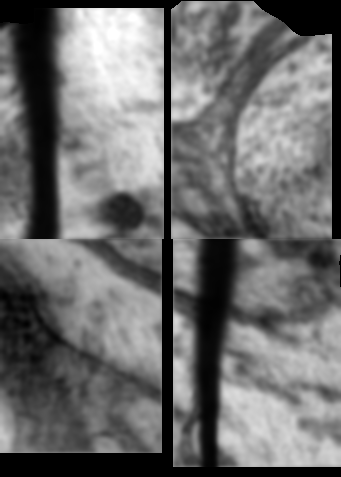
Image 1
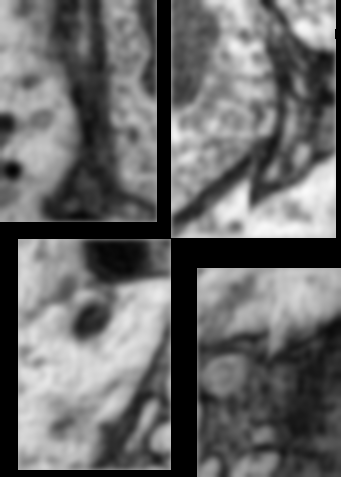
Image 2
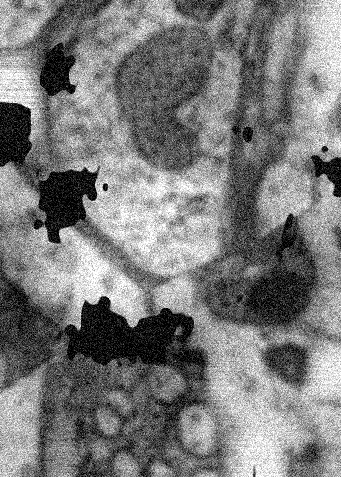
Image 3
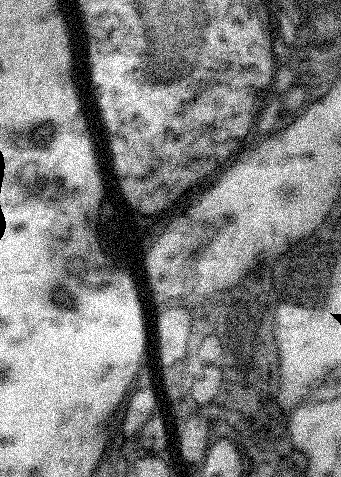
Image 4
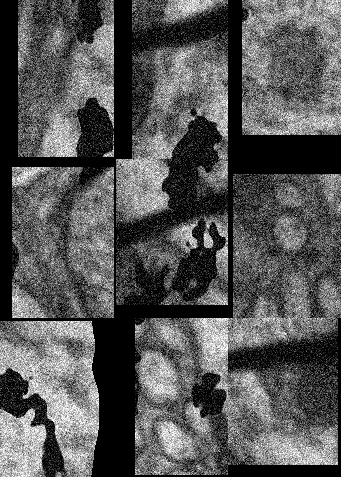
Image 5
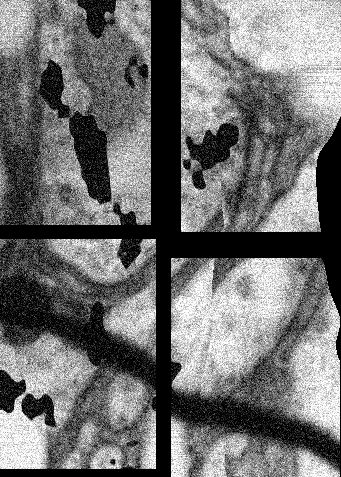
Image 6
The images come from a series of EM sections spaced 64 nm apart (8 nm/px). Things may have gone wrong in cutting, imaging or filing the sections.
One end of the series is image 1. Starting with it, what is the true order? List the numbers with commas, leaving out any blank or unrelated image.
1, 5, 4, 2, 6, 3

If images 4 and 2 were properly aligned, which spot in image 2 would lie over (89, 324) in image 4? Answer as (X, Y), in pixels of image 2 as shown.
(111, 336)

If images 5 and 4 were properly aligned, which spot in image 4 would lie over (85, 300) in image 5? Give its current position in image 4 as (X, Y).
(262, 100)

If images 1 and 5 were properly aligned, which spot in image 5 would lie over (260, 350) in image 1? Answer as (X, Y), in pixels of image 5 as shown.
(159, 157)

